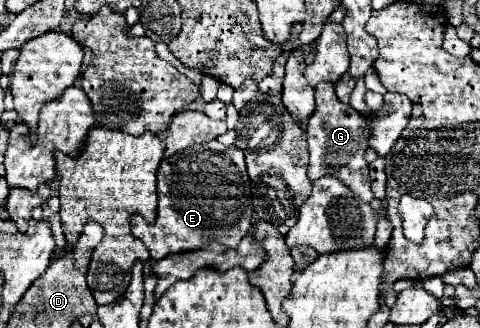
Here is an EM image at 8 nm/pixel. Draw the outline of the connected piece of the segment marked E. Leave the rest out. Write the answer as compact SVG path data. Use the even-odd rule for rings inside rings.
M217 141L183 149L165 159L157 169L159 207L153 223L131 217L131 233L145 243L153 261L167 255L199 249L211 241L237 247L251 229L251 181L245 171L243 151Z

